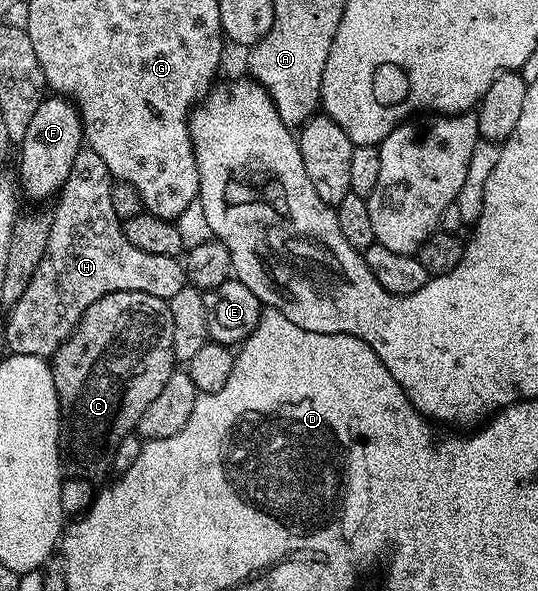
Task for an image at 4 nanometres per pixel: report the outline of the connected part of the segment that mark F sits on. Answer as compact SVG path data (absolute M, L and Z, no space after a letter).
M62 96L44 97L37 112L33 112L33 120L29 120L29 128L22 142L17 146L17 182L22 193L27 193L31 198L54 199L63 189L65 180L69 180L73 160L77 160L77 152L84 149L84 146L83 121L78 106L71 99Z

